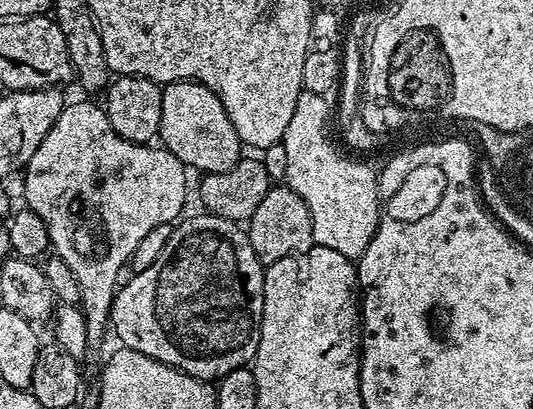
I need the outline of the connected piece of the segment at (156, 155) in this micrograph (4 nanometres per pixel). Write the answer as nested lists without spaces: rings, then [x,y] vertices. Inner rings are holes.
[[[79,101],[73,104],[70,102],[64,106],[57,122],[50,128],[48,135],[45,135],[45,139],[41,141],[40,146],[34,151],[33,158],[23,170],[23,176],[25,176],[23,179],[24,204],[46,224],[54,254],[65,262],[69,269],[73,271],[74,277],[77,278],[80,296],[79,305],[86,317],[87,333],[90,338],[95,339],[104,329],[106,331],[110,324],[112,303],[115,301],[115,291],[119,286],[119,273],[130,262],[131,255],[137,249],[137,245],[141,243],[142,239],[145,239],[149,231],[153,231],[154,227],[172,224],[182,216],[180,213],[187,199],[187,176],[189,176],[187,168],[168,149],[157,145],[141,145],[135,141],[122,139],[121,135],[118,135],[117,131],[113,130],[113,125],[109,123],[106,110],[100,104],[97,106],[87,101]]]

